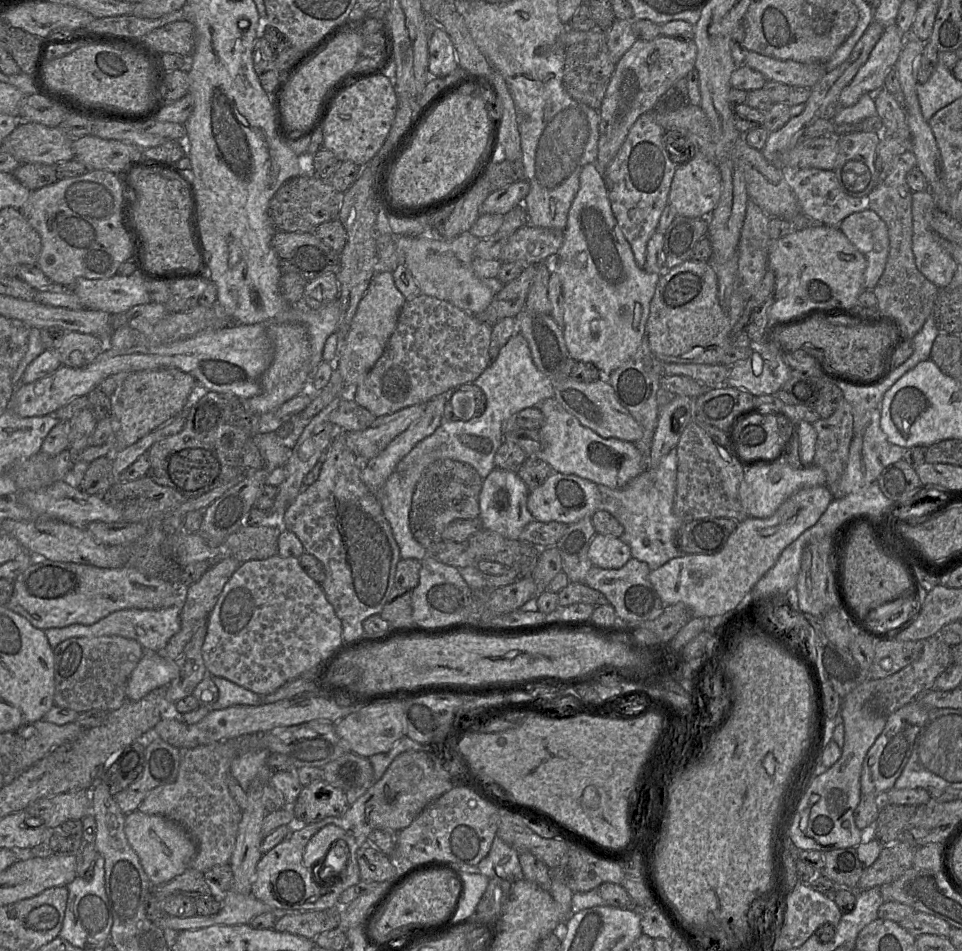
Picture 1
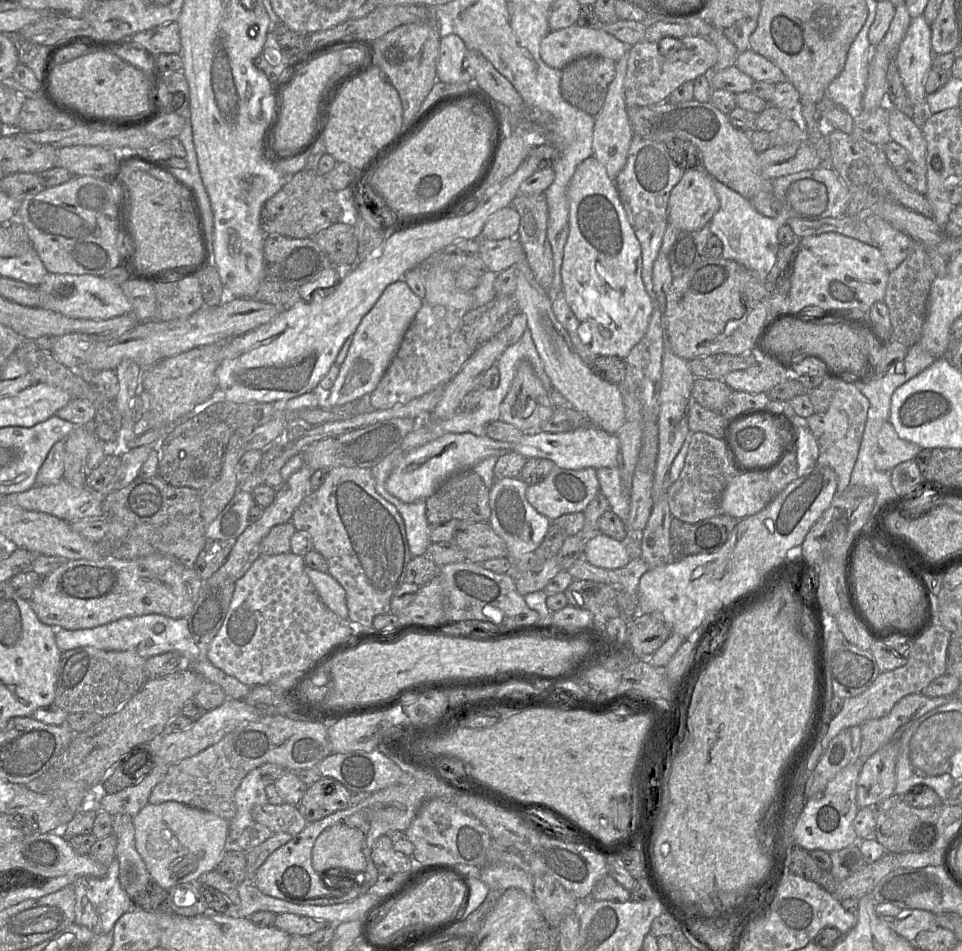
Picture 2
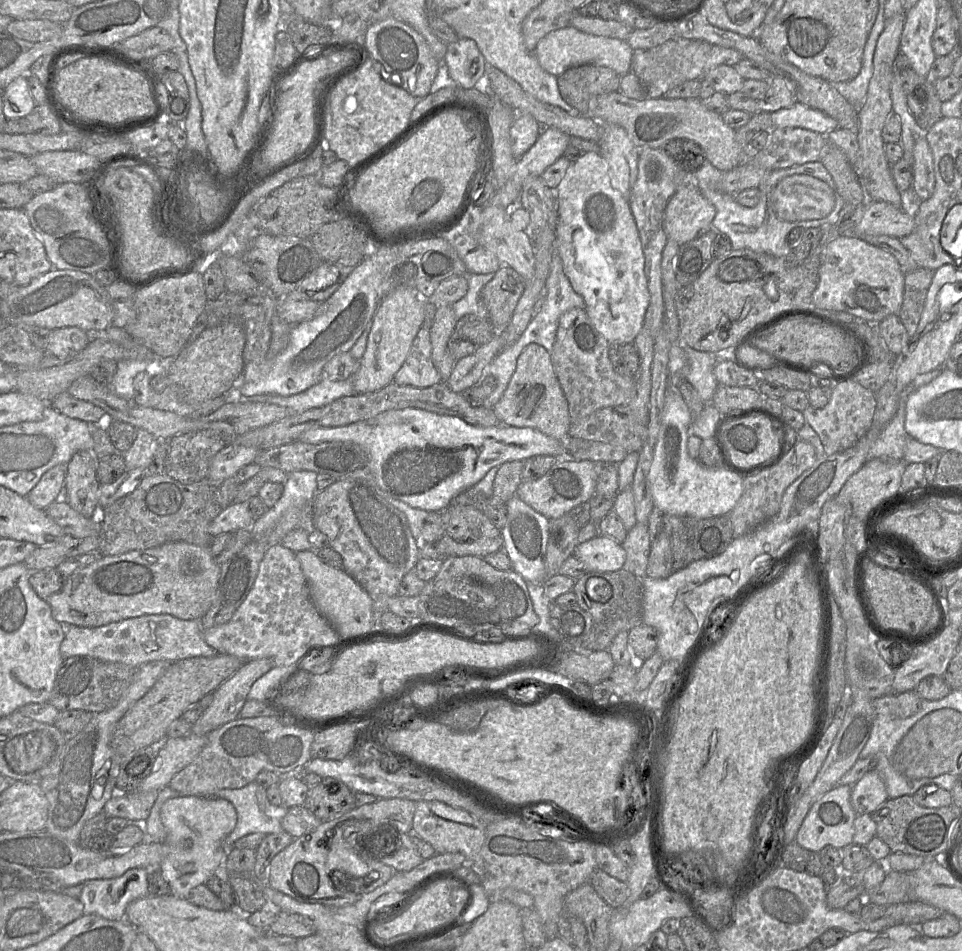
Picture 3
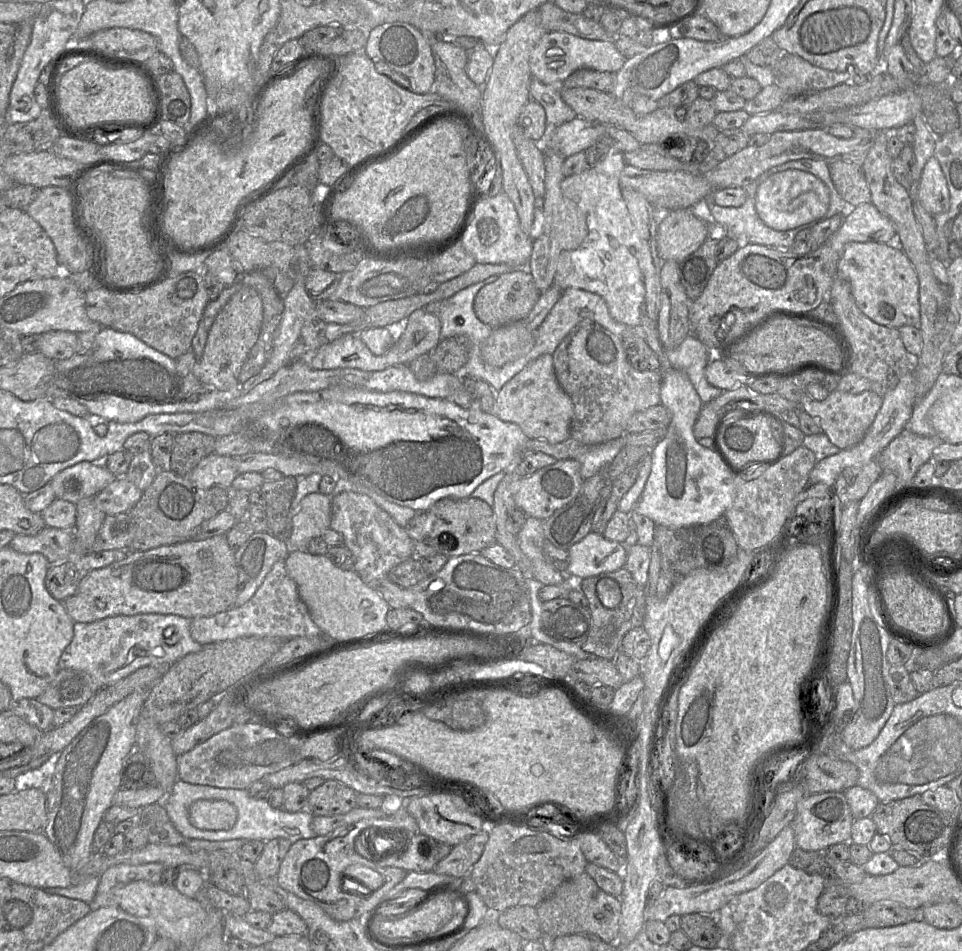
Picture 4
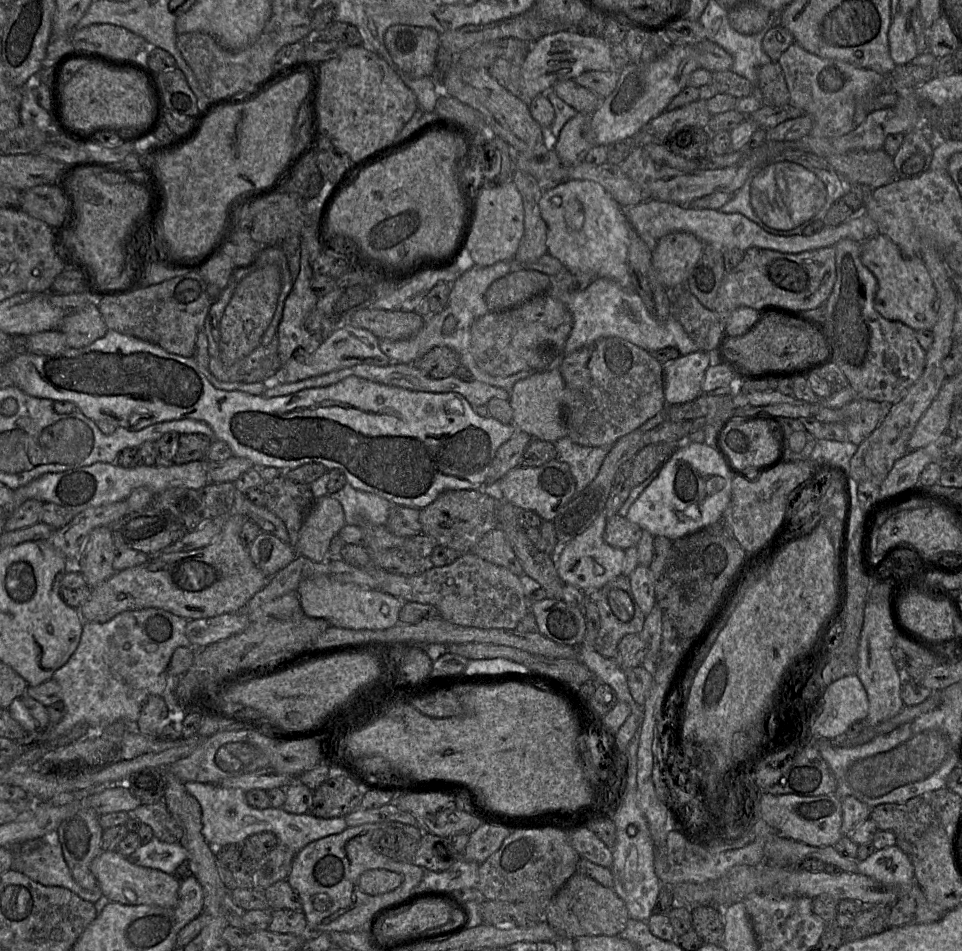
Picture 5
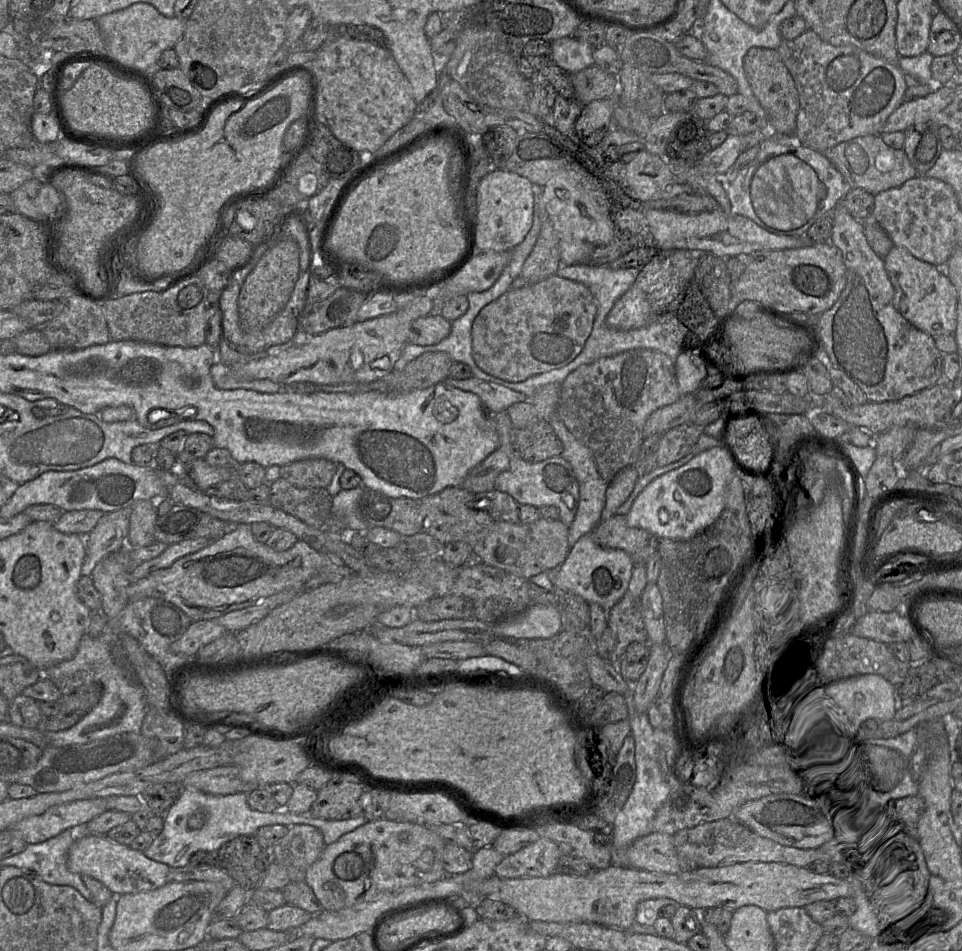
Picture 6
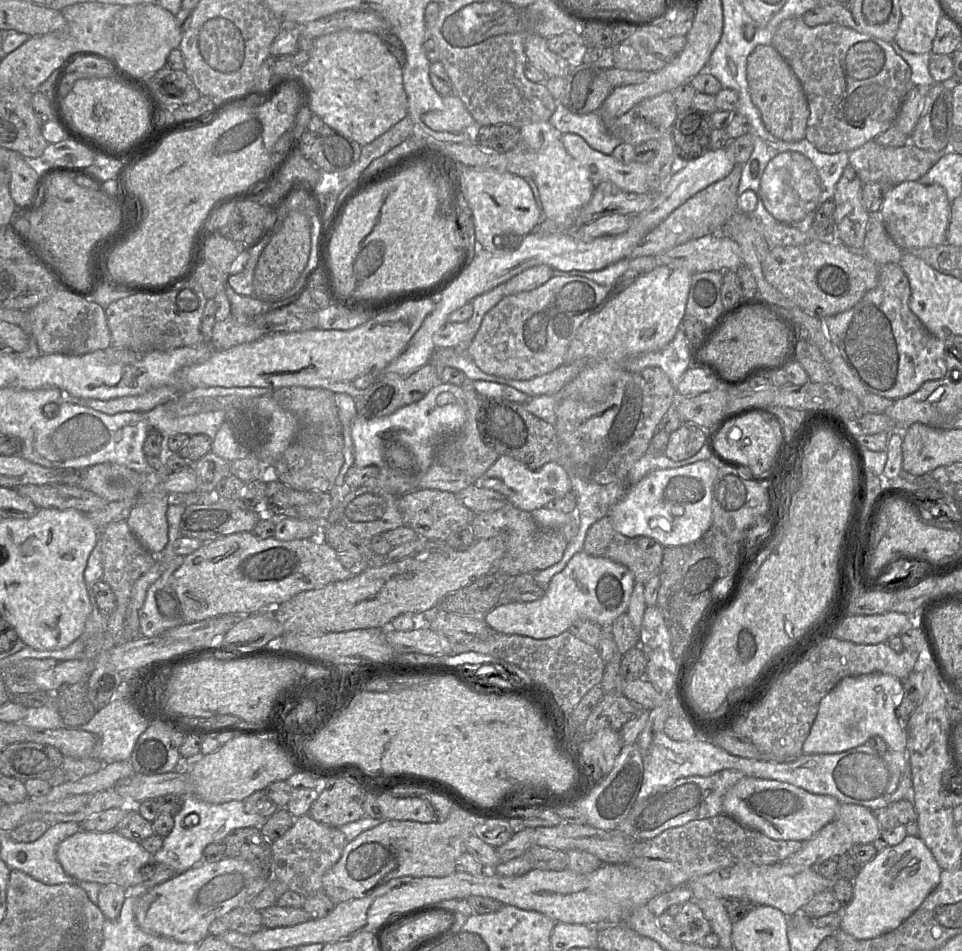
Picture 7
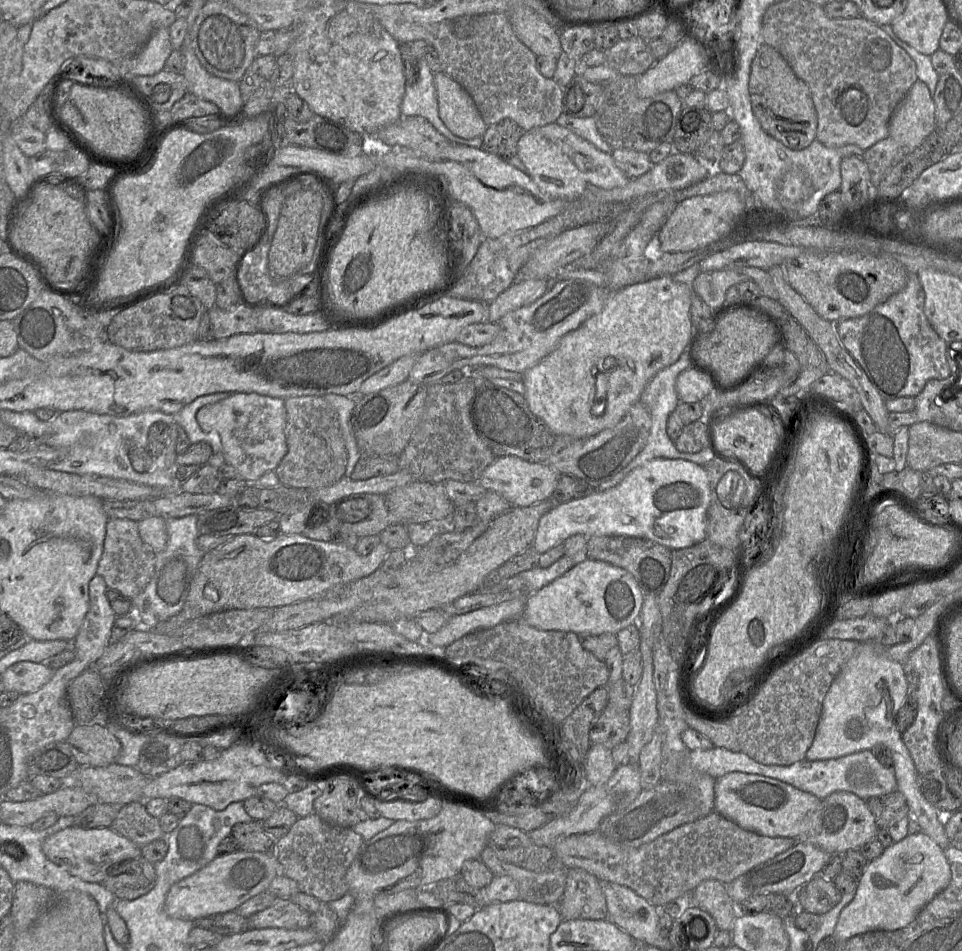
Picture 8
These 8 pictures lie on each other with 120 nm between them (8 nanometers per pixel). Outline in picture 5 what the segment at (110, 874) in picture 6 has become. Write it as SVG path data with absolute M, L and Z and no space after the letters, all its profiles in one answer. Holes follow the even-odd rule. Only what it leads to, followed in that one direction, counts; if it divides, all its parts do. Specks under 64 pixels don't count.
M116 850L101 851L93 860L91 871L98 886L111 902L123 905L148 905L172 908L178 904L181 881L175 875L132 864L128 857L122 856Z

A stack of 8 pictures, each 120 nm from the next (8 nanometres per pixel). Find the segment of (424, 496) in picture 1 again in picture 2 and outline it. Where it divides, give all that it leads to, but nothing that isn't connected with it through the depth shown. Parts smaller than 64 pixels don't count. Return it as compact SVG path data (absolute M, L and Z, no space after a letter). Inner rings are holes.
M464 469L449 476L425 502L426 517L431 527L451 519L488 522L491 515L489 488L473 469Z

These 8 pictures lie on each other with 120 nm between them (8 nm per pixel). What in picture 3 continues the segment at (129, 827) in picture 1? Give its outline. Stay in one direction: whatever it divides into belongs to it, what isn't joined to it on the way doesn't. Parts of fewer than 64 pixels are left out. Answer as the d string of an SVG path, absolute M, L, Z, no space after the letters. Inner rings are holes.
M180 796L168 799L160 811L166 831L163 844L171 848L158 870L169 884L171 894L186 897L190 890L205 884L223 866L227 849L223 840L237 824L237 811L226 799L216 797Z

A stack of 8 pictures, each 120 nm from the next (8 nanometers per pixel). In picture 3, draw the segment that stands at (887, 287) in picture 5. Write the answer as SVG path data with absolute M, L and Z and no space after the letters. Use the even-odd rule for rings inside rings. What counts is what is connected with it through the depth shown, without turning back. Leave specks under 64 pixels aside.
M839 236L822 249L819 282L812 295L812 308L842 311L867 323L879 323L890 315L898 315L903 302L905 273L889 252L857 237Z

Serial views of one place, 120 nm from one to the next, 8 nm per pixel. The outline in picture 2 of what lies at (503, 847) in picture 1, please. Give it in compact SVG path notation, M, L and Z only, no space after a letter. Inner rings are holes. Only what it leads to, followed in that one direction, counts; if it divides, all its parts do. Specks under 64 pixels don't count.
M484 865L480 880L499 892L517 888L534 898L533 876L512 865Z

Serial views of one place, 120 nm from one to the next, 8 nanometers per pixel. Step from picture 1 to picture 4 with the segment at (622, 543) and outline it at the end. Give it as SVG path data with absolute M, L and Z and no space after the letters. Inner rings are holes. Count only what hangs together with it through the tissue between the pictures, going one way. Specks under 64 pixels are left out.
M590 532L568 549L567 576L582 580L601 573L613 572L625 566L627 550L622 543Z

